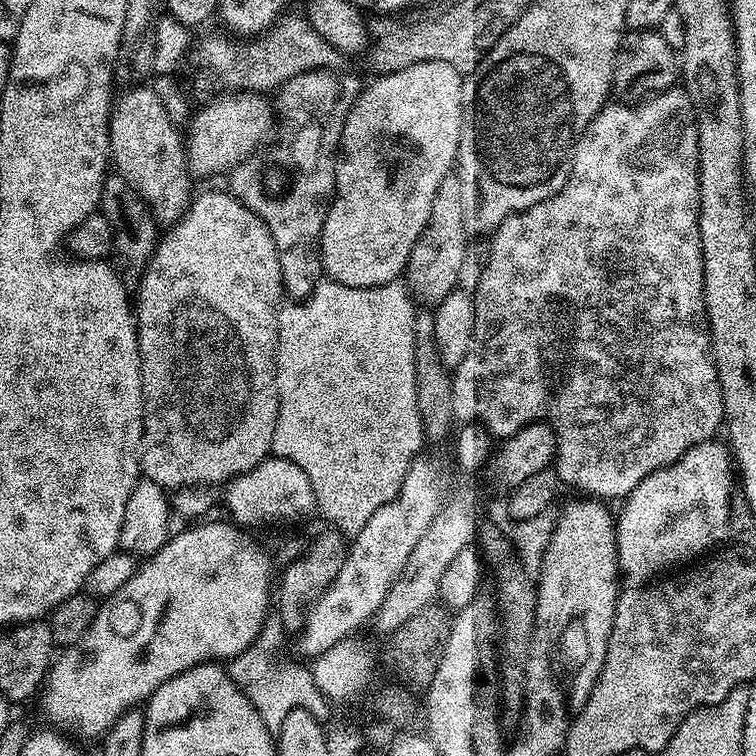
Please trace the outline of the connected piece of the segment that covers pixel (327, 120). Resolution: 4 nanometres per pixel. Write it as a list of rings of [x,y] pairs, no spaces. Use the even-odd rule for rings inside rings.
[[[315,68],[312,72],[303,72],[290,78],[277,89],[278,98],[274,100],[274,109],[278,117],[278,135],[275,137],[274,143],[263,152],[252,155],[245,162],[237,165],[227,177],[229,179],[227,187],[232,195],[241,200],[246,207],[252,204],[252,200],[260,200],[260,204],[264,204],[264,208],[255,208],[252,212],[258,214],[258,218],[262,218],[265,226],[272,224],[269,228],[270,234],[276,232],[274,246],[278,250],[278,266],[282,270],[284,296],[292,302],[305,300],[314,290],[314,286],[320,284],[324,276],[320,241],[312,240],[312,236],[316,236],[316,232],[322,234],[320,220],[326,222],[328,211],[325,208],[316,208],[316,200],[324,200],[324,204],[328,206],[332,204],[333,197],[324,196],[324,188],[328,188],[328,184],[336,184],[334,157],[338,152],[337,145],[339,145],[346,118],[350,114],[354,102],[360,96],[361,87],[362,80],[351,76],[348,70]],[[276,168],[280,168],[280,172],[288,172],[288,176],[292,176],[292,180],[276,180],[276,188],[292,188],[292,192],[288,192],[288,196],[268,196],[268,188],[264,188],[264,176],[276,176]]]

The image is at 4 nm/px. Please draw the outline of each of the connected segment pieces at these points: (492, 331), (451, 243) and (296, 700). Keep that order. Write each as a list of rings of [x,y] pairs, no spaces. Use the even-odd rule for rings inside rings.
[[[673,86],[663,92],[657,92],[641,99],[639,102],[622,102],[626,104],[605,103],[604,107],[596,113],[596,117],[590,121],[586,131],[580,135],[576,142],[576,149],[572,155],[572,169],[562,186],[550,198],[530,206],[524,212],[515,212],[508,216],[496,227],[490,236],[488,261],[486,270],[482,270],[482,282],[478,282],[474,293],[476,313],[474,314],[474,332],[470,342],[469,353],[462,359],[462,364],[454,368],[452,372],[452,389],[454,390],[454,414],[460,424],[482,424],[493,437],[507,438],[513,436],[518,429],[533,422],[545,422],[552,427],[556,438],[556,452],[554,467],[561,485],[569,484],[577,488],[577,493],[588,498],[603,498],[605,501],[612,500],[615,496],[627,498],[632,493],[634,486],[642,482],[654,470],[665,468],[673,464],[686,450],[690,450],[695,444],[701,444],[713,439],[721,431],[724,422],[724,403],[722,402],[722,390],[716,373],[716,363],[712,360],[712,338],[708,334],[708,315],[704,313],[704,263],[702,262],[702,250],[700,249],[700,235],[698,234],[698,218],[700,217],[700,151],[698,150],[698,138],[696,137],[696,113],[692,111],[692,100],[683,87]]]
[[[449,174],[442,186],[438,186],[438,194],[434,194],[430,222],[426,222],[426,230],[422,230],[418,242],[414,242],[414,250],[408,259],[406,283],[413,301],[435,306],[458,288],[458,273],[469,243],[470,237],[462,222],[462,182],[459,175]]]
[[[269,615],[255,642],[226,664],[230,678],[242,690],[242,694],[246,694],[254,710],[258,710],[262,722],[266,722],[266,730],[270,730],[274,738],[279,737],[282,722],[285,721],[286,714],[290,714],[290,710],[305,708],[310,710],[310,714],[314,714],[314,718],[328,722],[332,716],[331,707],[333,707],[329,698],[324,696],[322,690],[315,685],[311,674],[292,676],[290,669],[276,668],[276,651],[283,644],[284,635],[286,635],[286,629],[283,620],[279,615]]]

